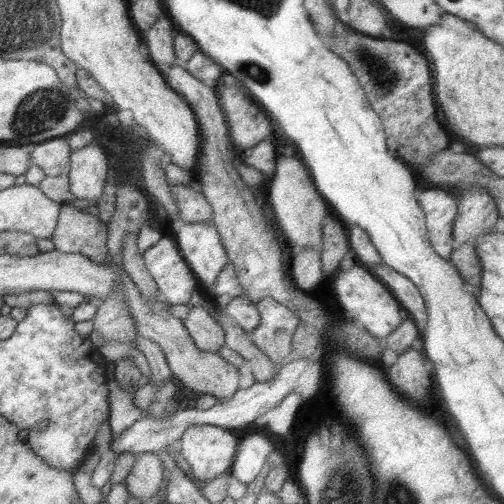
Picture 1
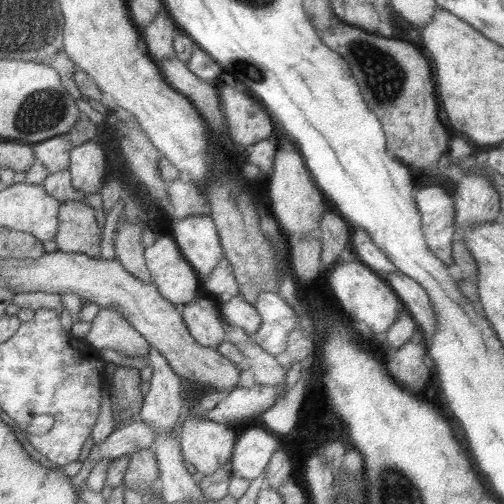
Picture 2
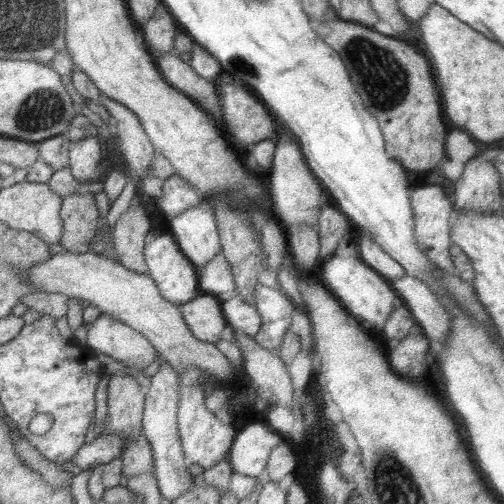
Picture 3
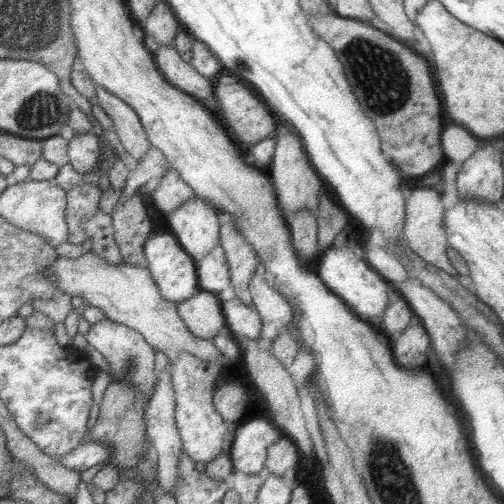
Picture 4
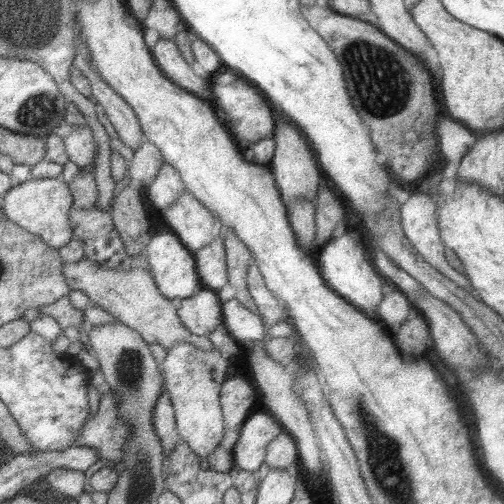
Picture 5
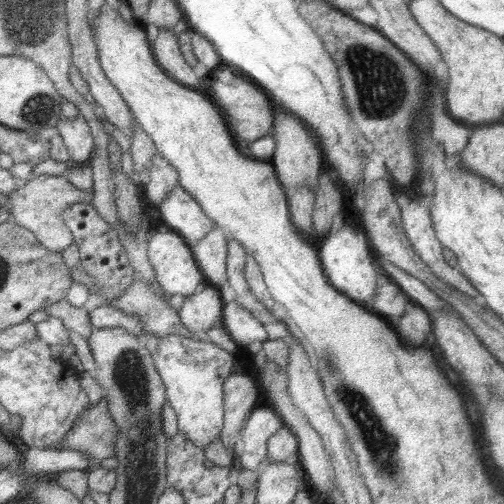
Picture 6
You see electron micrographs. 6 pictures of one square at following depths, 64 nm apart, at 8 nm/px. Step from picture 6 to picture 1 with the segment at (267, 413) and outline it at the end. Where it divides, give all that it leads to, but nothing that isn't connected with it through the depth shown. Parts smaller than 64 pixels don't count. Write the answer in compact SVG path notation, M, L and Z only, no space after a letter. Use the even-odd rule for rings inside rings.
M247 432L247 436L239 438L239 446L237 446L237 454L233 458L231 464L231 476L249 486L257 474L261 472L263 464L267 458L271 458L269 454L275 450L275 438L269 440L267 436L255 432Z

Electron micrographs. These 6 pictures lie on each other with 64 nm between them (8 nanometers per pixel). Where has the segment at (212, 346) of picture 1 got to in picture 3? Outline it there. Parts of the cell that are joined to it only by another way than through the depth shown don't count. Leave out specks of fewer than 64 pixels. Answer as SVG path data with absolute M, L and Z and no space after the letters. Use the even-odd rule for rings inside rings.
M203 294L191 302L181 304L179 308L185 324L199 342L215 344L221 340L223 330L227 328L227 320L223 318L221 300L217 296Z

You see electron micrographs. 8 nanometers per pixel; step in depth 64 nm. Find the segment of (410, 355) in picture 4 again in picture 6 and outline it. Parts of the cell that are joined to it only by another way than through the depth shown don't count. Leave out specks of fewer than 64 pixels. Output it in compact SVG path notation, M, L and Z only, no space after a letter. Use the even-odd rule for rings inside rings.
M413 302L407 304L407 312L399 320L395 320L393 326L395 326L395 332L401 338L401 342L415 346L415 348L425 346L425 336L429 332L433 332L429 312Z

